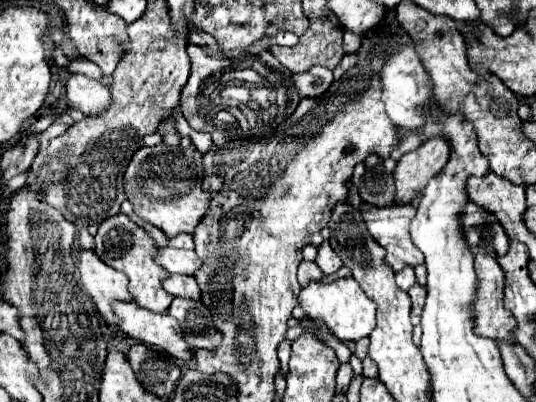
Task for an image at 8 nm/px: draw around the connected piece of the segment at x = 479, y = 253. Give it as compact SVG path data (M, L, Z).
M468 202L466 206L466 212L462 214L462 222L464 222L464 234L466 234L466 240L472 248L472 254L474 254L474 262L476 262L476 274L478 274L478 280L480 280L480 288L478 288L478 296L476 296L476 302L472 304L472 310L474 310L474 316L476 316L476 334L480 336L488 336L492 340L508 340L508 342L516 342L512 340L512 328L516 328L516 318L510 314L510 310L504 308L504 272L500 268L500 264L496 262L496 254L502 254L508 250L508 236L502 228L502 224L494 218L494 214L486 212L484 208L476 206L474 202Z

